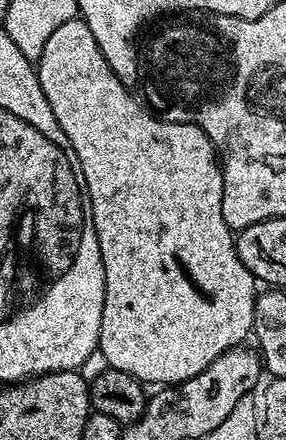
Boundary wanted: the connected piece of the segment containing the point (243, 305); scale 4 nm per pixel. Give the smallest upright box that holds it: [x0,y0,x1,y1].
[35,16,259,387]

